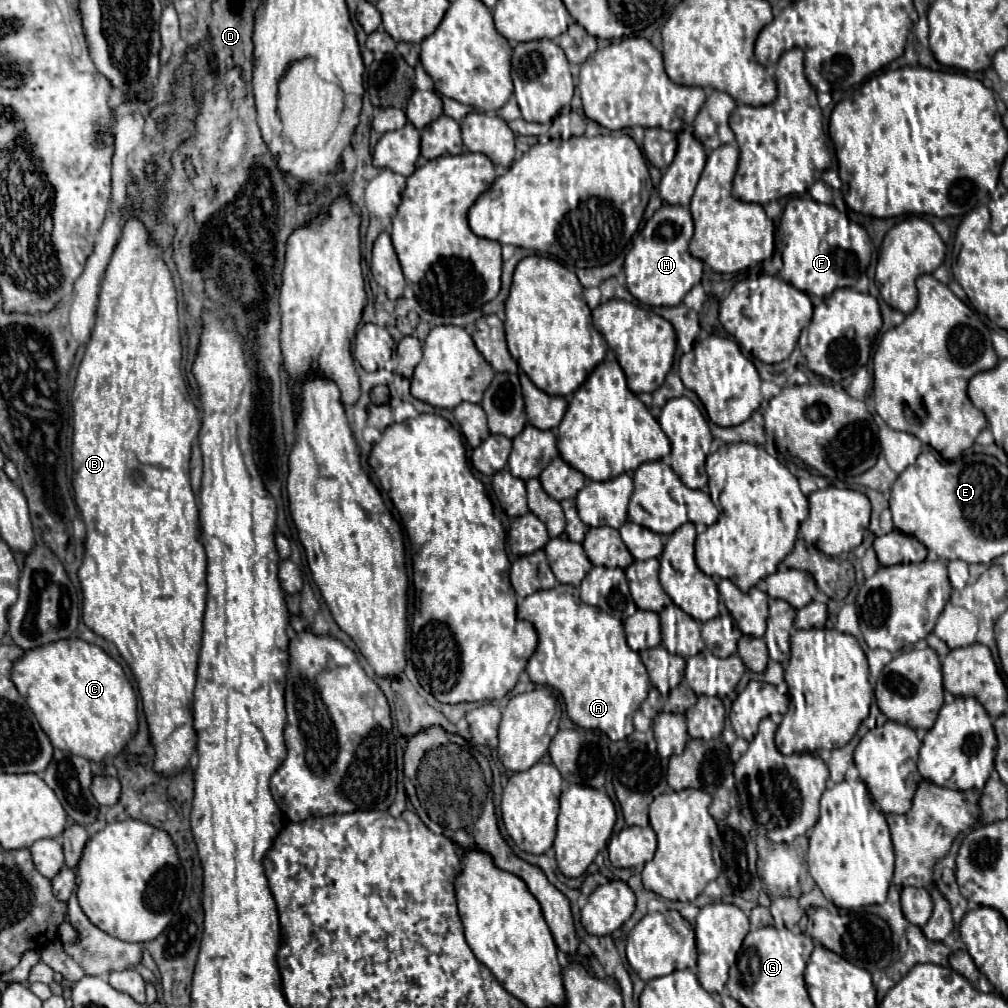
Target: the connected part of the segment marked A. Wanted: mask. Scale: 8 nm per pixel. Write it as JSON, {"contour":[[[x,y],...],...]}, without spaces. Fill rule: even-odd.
{"contour":[[[556,585],[548,591],[536,591],[526,597],[518,607],[518,619],[530,621],[538,633],[538,647],[528,659],[526,673],[530,681],[536,685],[550,685],[558,689],[566,701],[566,713],[572,723],[582,729],[598,729],[606,733],[612,741],[626,739],[634,727],[632,717],[640,703],[646,699],[650,689],[650,679],[646,667],[636,651],[632,651],[626,643],[626,635],[622,621],[614,619],[606,611],[584,605],[578,597],[578,589],[572,585]]]}

